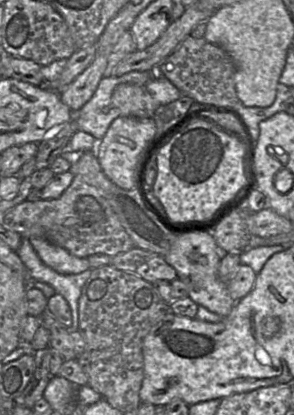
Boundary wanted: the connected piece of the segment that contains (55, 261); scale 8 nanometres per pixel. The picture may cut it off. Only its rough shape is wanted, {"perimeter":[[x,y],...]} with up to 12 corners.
{"perimeter":[[43,238],[29,242],[41,261],[60,274],[91,269],[76,257]]}

